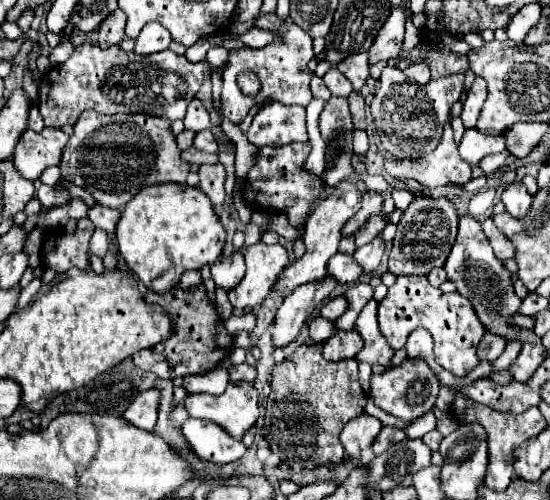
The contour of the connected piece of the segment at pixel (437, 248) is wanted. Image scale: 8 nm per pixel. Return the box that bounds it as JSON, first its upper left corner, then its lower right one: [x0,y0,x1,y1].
[388,198,458,276]

